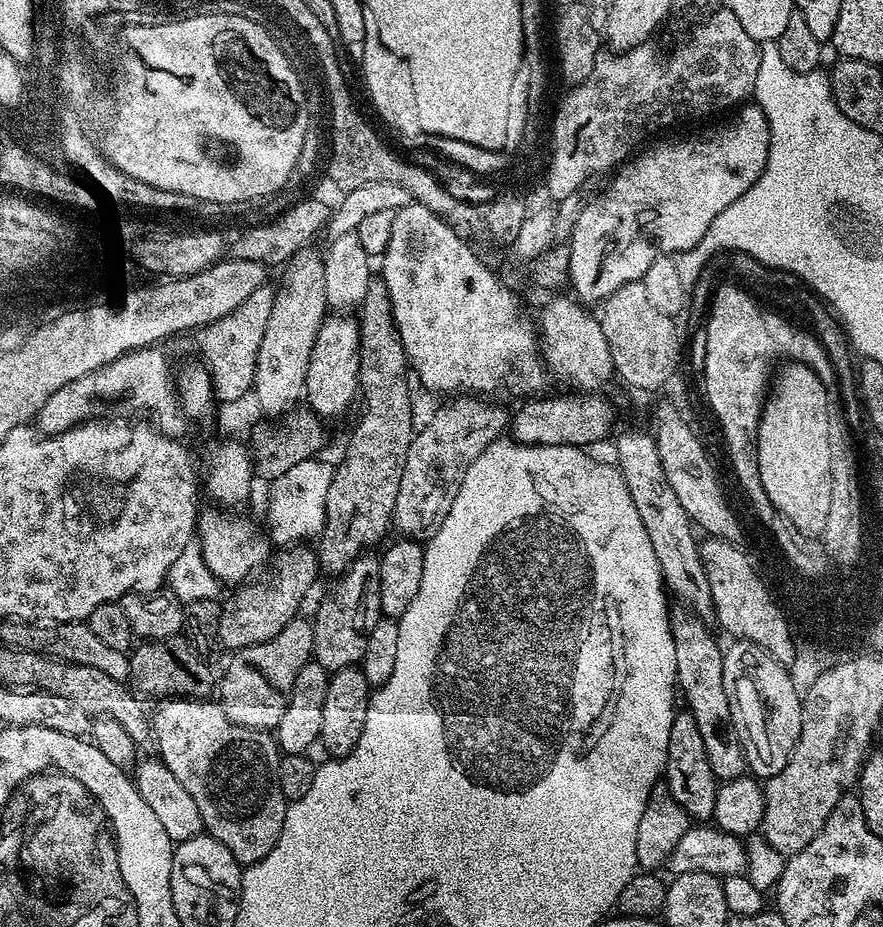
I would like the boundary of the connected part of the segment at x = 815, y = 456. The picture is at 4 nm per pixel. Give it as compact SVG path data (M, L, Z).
M788 362L780 368L772 393L766 396L760 410L760 425L756 431L756 453L760 484L765 487L776 512L787 513L803 528L822 522L828 501L828 465L832 463L832 430L834 421L828 413L828 392L820 381L821 373L804 362Z

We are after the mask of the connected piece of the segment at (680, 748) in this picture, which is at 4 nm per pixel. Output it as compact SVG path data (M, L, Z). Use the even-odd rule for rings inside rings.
M680 710L676 713L670 726L670 742L662 776L669 794L693 821L708 822L713 819L718 781L714 770L710 770L710 758L706 758L706 745L702 742L702 734L698 731L698 722L694 722L692 712Z

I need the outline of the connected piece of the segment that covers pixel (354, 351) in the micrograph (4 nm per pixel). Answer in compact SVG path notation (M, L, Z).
M332 314L320 324L320 329L316 335L316 341L314 342L314 350L310 350L310 362L306 366L306 382L304 383L304 396L306 397L307 407L311 408L317 416L321 418L329 418L328 416L340 416L348 407L352 404L352 399L357 399L358 389L360 386L360 325L355 319L347 320L347 315L344 314Z

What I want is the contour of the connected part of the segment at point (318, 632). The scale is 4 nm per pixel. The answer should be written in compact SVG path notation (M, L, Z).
M376 554L359 556L349 564L345 572L339 573L336 589L316 608L312 633L312 656L315 663L322 665L329 674L343 668L355 668L363 661L366 654L366 638L370 630L374 630L376 623L382 618L380 610L380 557Z

